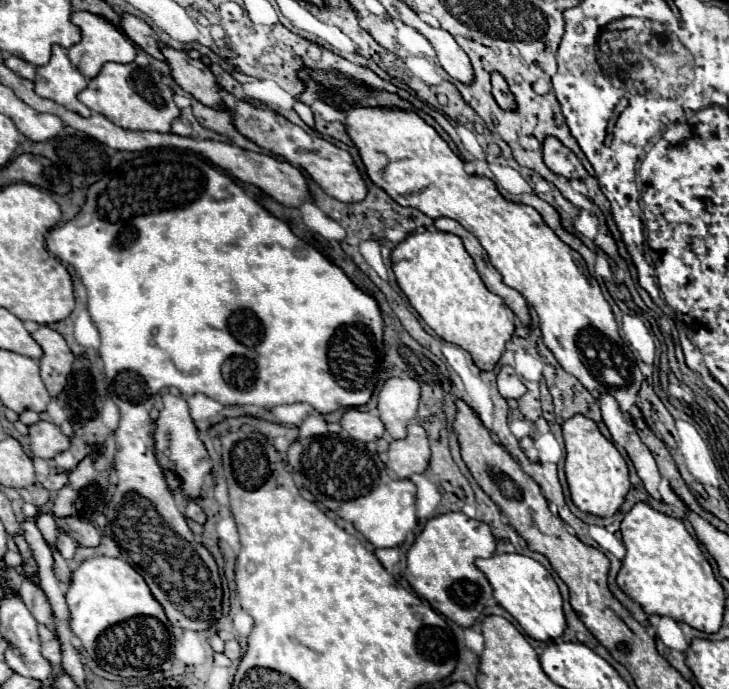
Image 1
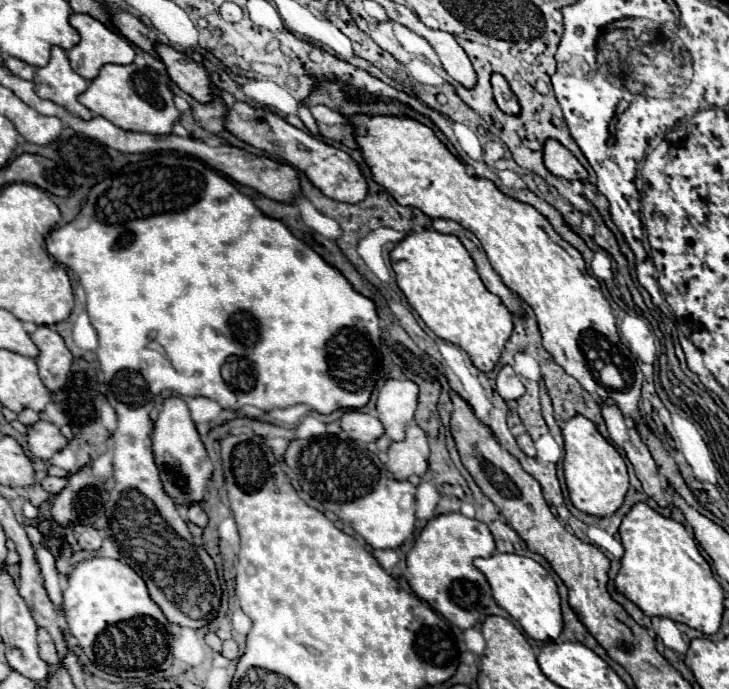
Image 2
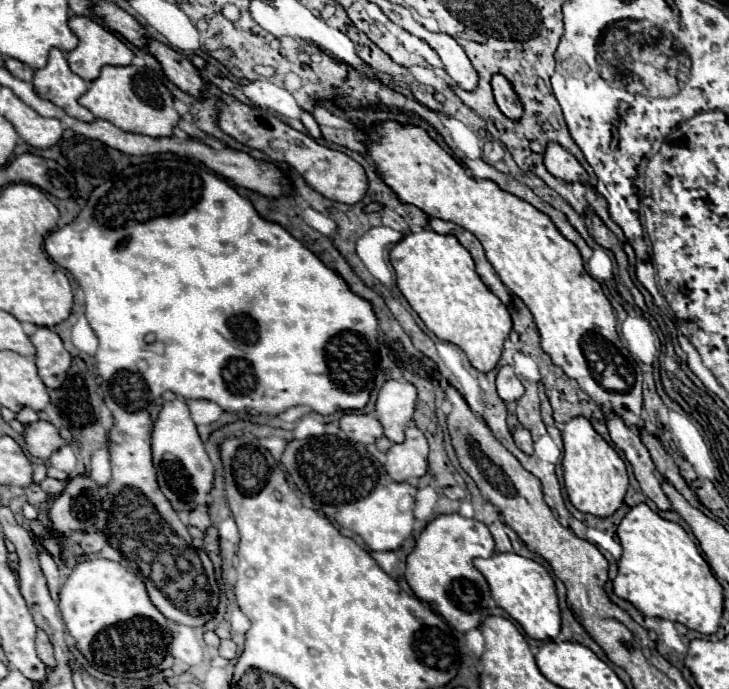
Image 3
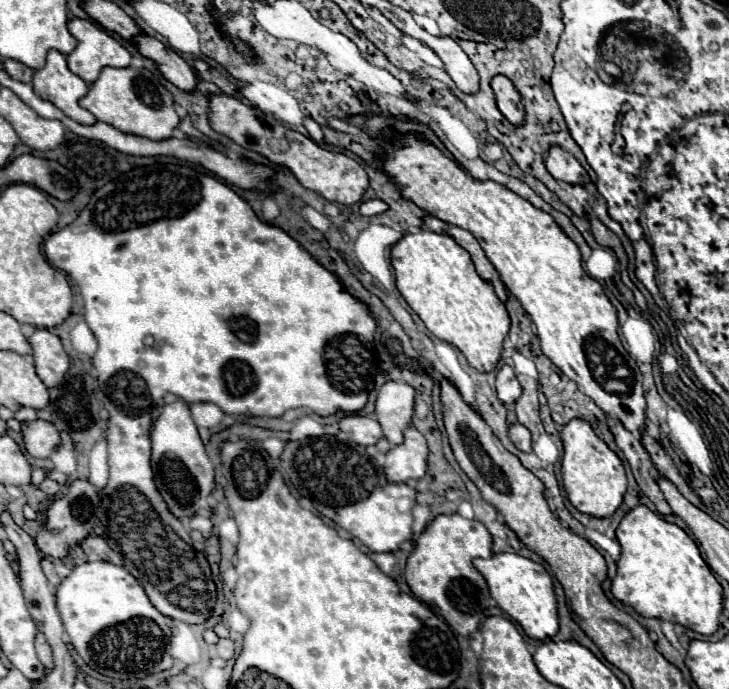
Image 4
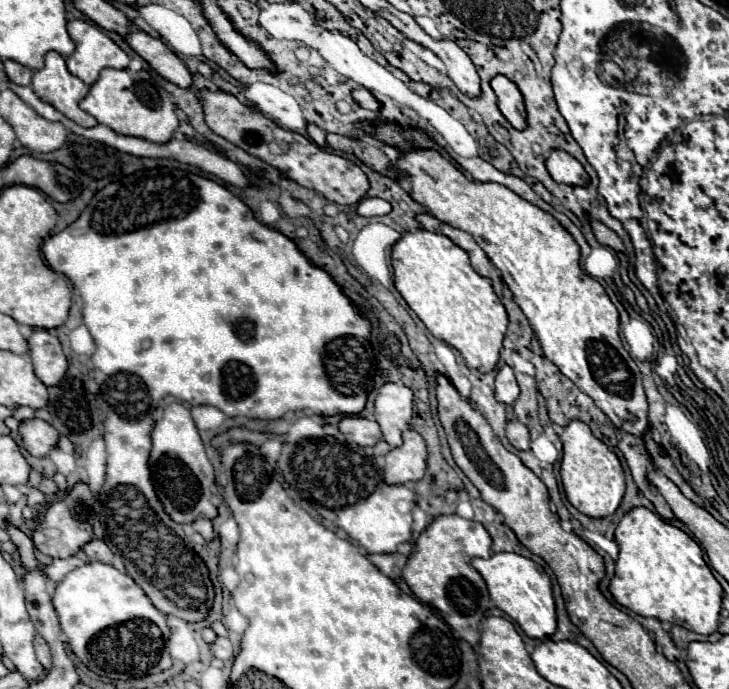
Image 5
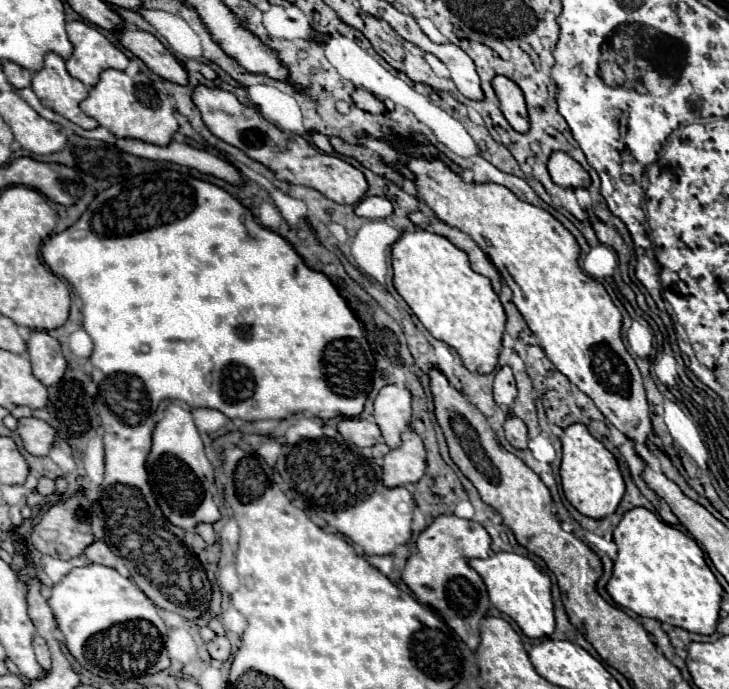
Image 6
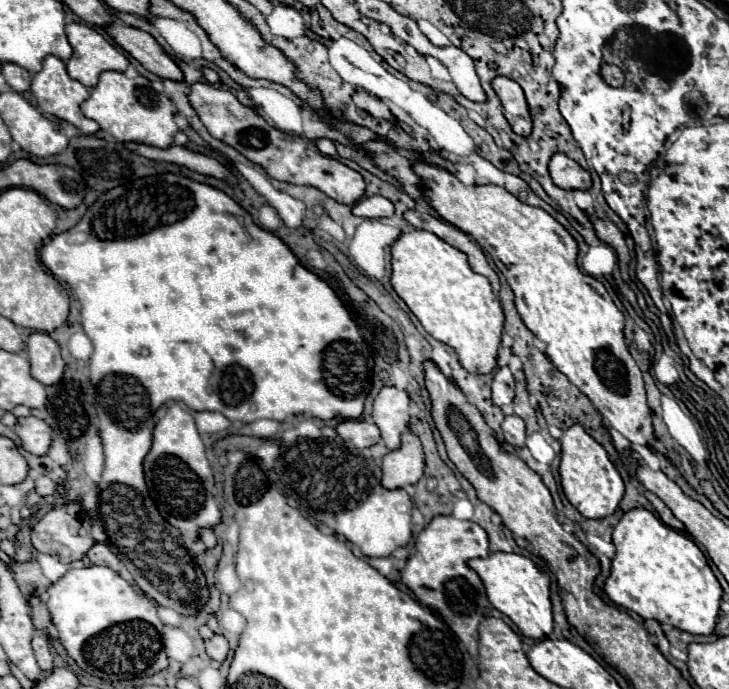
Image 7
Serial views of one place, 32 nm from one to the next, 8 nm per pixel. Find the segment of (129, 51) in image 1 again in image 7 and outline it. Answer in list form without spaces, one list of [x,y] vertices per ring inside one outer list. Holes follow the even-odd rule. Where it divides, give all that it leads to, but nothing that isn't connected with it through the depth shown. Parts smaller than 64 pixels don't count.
[[[72,22],[66,26],[66,36],[74,48],[72,58],[66,64],[68,76],[72,80],[78,80],[86,88],[94,88],[102,72],[126,72],[128,58],[94,28]]]

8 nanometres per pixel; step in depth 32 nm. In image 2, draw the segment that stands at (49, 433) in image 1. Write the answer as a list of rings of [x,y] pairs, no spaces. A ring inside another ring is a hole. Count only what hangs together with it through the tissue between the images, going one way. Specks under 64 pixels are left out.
[[[38,420],[36,424],[28,426],[28,450],[32,456],[40,460],[50,460],[58,450],[62,450],[68,440],[60,434],[60,430],[52,422]]]

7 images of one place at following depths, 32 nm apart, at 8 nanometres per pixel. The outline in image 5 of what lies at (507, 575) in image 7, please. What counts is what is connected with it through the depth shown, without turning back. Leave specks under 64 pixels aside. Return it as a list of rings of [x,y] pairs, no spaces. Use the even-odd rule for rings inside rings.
[[[498,552],[490,558],[474,558],[470,562],[480,576],[484,578],[488,586],[488,594],[492,602],[506,612],[518,626],[524,630],[528,638],[550,638],[556,632],[556,610],[554,610],[554,598],[552,598],[552,582],[550,576],[530,558],[524,558],[520,554],[510,552]]]

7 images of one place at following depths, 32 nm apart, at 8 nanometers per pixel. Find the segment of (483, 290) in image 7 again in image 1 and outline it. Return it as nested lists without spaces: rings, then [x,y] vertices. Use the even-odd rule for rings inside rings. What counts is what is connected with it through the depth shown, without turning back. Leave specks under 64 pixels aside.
[[[438,230],[406,236],[406,240],[392,250],[392,270],[400,290],[436,336],[470,352],[480,370],[492,370],[498,364],[504,344],[514,334],[516,316],[510,308],[504,308],[500,296],[484,288],[474,260],[458,236]]]

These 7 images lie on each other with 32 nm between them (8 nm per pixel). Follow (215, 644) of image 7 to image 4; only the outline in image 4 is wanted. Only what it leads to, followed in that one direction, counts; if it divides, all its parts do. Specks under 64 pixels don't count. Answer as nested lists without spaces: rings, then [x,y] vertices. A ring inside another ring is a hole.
[[[220,638],[216,644],[216,654],[224,660],[230,660],[234,656],[234,642],[230,638]]]

